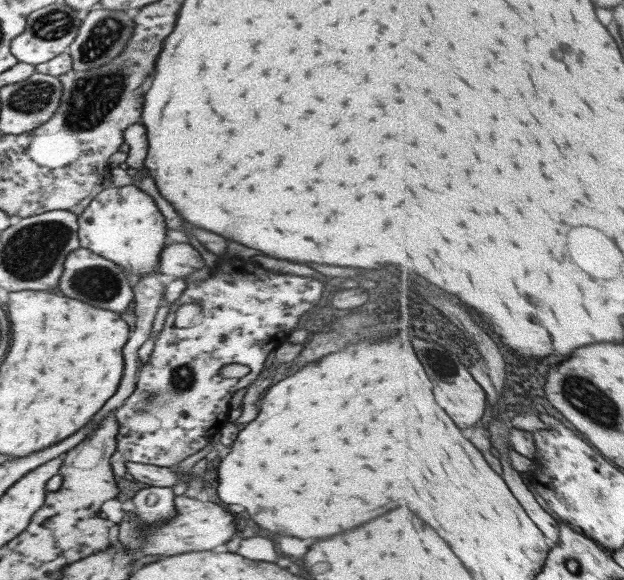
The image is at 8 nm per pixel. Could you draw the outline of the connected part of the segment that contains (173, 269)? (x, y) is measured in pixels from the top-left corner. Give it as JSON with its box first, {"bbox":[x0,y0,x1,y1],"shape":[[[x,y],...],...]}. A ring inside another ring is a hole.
{"bbox":[157,243,205,278],"shape":[[[168,243],[160,254],[157,270],[161,274],[168,274],[173,278],[191,276],[195,270],[205,266],[203,257],[190,243]]]}

